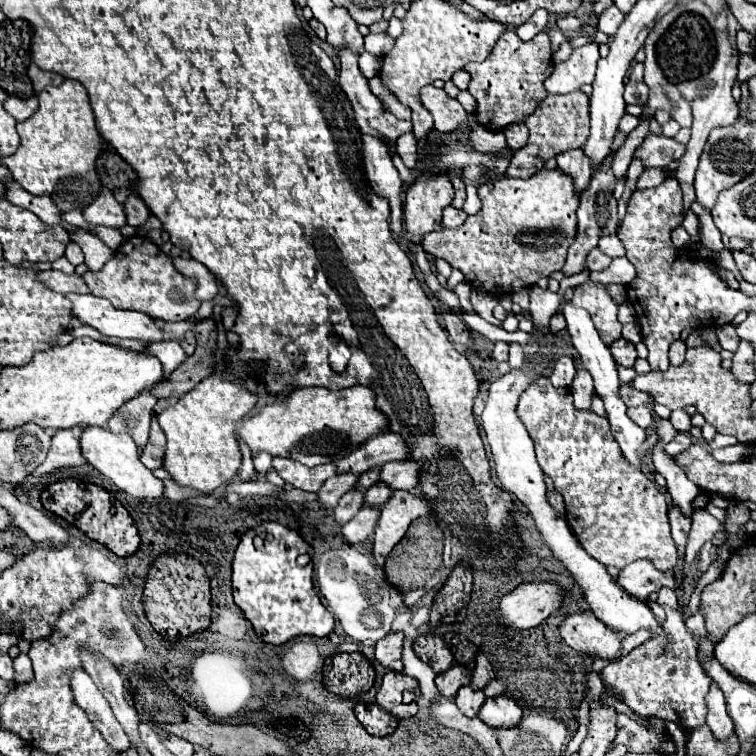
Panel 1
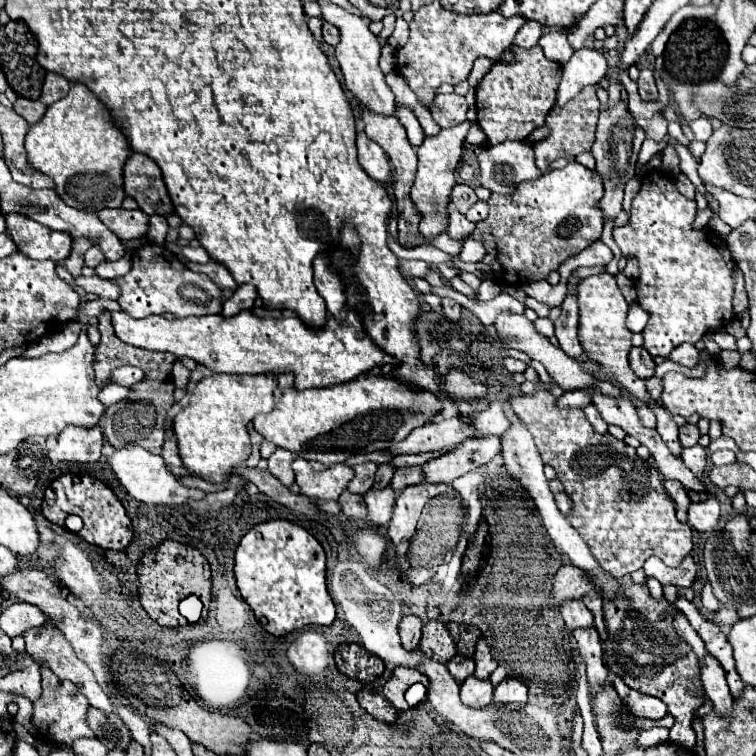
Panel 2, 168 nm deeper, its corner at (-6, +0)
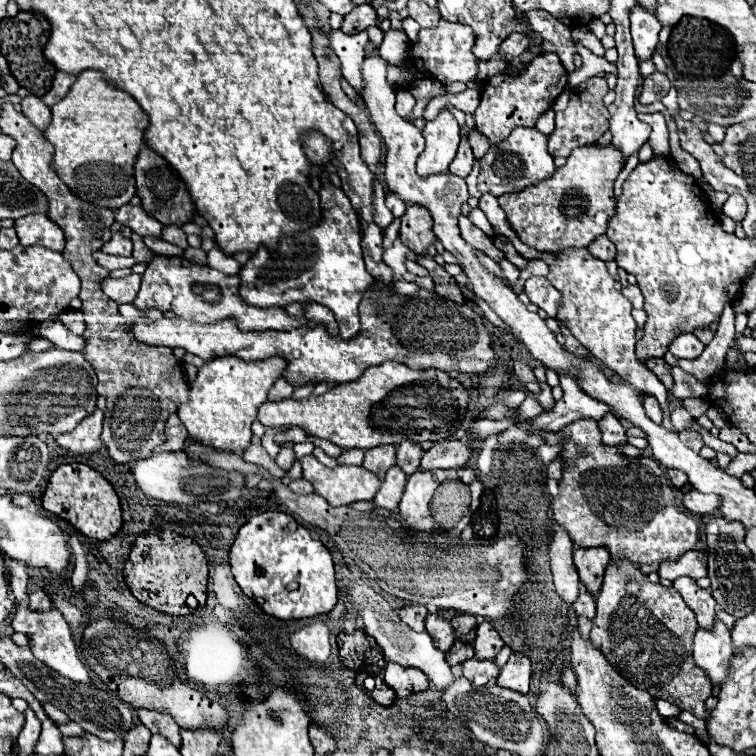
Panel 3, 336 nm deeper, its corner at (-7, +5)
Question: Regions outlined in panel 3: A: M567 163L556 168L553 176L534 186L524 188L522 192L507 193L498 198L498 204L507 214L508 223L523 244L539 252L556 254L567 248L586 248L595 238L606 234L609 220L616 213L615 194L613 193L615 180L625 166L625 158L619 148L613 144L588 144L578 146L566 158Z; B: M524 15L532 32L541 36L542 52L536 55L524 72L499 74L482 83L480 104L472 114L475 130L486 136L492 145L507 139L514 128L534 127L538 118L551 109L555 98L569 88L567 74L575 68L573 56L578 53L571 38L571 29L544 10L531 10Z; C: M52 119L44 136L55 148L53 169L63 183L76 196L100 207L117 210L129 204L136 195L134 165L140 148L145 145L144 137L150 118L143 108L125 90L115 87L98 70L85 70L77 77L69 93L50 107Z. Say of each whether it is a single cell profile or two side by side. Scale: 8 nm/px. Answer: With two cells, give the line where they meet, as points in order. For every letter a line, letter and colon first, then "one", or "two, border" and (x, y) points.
A: one
B: two, border (542, 51), (553, 52), (559, 58), (567, 73)
C: one

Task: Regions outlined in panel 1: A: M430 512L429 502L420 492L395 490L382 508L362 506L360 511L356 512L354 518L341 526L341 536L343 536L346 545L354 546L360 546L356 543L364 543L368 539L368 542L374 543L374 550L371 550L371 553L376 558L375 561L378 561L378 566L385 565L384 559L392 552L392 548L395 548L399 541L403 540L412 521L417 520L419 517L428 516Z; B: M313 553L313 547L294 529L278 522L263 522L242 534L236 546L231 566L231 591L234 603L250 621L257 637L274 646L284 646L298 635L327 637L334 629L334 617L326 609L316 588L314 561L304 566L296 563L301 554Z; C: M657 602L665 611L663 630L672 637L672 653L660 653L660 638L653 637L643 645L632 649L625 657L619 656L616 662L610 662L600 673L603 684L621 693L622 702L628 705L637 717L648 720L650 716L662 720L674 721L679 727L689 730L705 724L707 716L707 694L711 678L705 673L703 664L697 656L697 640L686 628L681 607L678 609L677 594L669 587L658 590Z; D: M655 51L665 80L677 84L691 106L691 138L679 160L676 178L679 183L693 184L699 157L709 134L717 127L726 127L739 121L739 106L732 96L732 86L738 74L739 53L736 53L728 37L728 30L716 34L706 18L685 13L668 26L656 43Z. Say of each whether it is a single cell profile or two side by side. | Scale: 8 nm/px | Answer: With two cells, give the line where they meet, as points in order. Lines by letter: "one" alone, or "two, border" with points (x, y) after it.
A: two, border (381, 508), (376, 525), (371, 541)
B: one
C: one
D: two, border (715, 33), (716, 52), (711, 66), (705, 73), (677, 84)

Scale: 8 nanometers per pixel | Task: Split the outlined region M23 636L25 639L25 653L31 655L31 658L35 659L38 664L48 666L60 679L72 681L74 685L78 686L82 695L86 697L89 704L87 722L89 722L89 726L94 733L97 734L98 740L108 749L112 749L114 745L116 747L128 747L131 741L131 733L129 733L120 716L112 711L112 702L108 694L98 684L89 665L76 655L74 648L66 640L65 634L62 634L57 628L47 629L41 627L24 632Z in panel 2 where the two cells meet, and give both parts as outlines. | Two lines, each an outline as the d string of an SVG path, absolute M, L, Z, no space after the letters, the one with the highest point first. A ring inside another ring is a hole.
M41 627L31 629L29 632L24 632L23 636L25 639L25 653L31 655L31 658L35 659L38 664L48 666L60 679L68 679L68 681L72 681L74 685L77 685L79 691L86 697L87 703L89 706L92 706L93 709L107 716L113 716L112 702L108 694L106 694L100 684L98 684L94 672L92 672L89 665L87 665L85 661L80 660L76 655L74 648L72 648L72 645L66 640L65 634L62 634L57 628L47 629Z
M89 706L87 722L97 734L98 740L108 749L112 749L114 745L116 747L128 747L130 744L131 733L118 714L114 713L113 716L107 716Z

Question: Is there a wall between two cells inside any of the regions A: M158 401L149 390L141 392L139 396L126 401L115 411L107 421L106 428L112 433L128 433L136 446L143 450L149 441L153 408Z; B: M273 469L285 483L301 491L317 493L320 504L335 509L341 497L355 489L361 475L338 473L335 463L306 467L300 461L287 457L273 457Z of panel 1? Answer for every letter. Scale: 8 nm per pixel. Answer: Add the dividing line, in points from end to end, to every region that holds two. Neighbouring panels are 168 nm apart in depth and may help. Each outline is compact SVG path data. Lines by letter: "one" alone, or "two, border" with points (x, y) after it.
A: one
B: two, border (339, 474), (331, 476), (317, 492)

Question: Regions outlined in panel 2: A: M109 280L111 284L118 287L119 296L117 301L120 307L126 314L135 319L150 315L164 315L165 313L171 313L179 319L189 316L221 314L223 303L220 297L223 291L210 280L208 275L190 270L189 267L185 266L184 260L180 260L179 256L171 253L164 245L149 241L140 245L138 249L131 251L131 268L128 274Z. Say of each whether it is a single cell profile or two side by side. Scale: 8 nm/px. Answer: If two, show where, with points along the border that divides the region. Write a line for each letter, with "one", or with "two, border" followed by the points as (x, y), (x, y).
A: one

